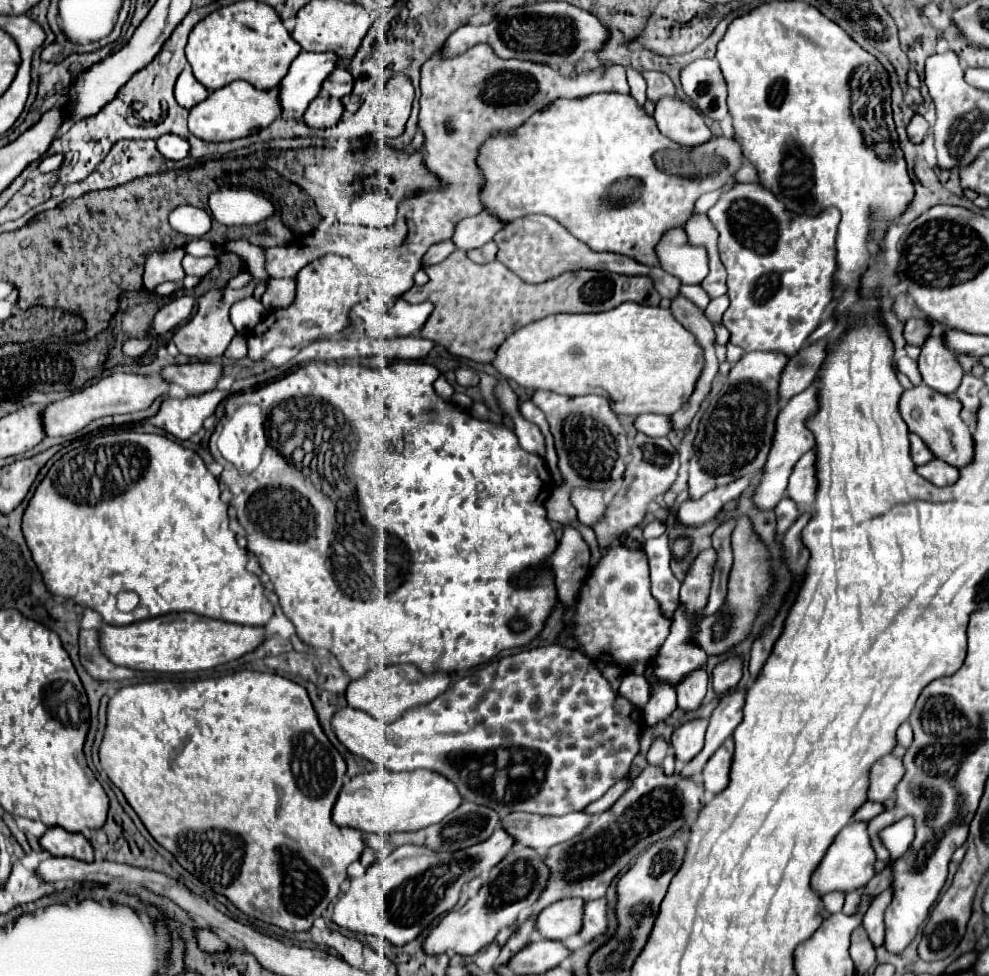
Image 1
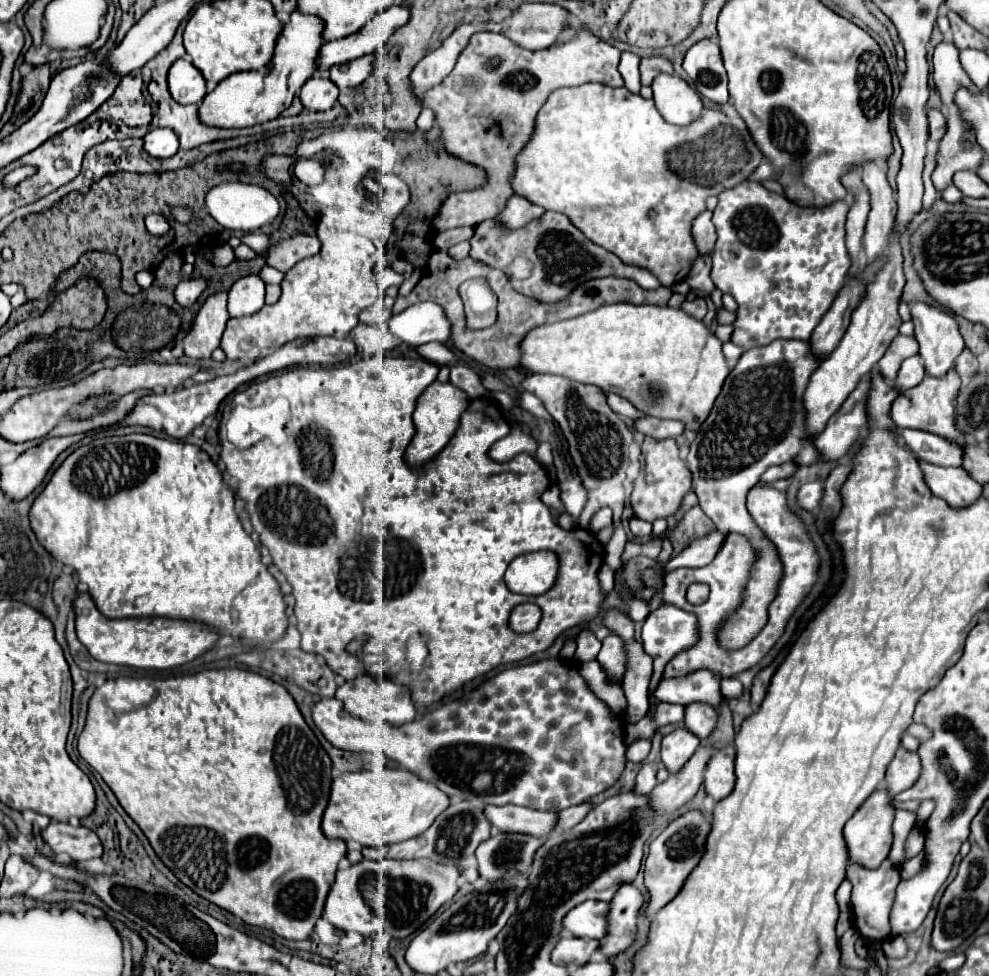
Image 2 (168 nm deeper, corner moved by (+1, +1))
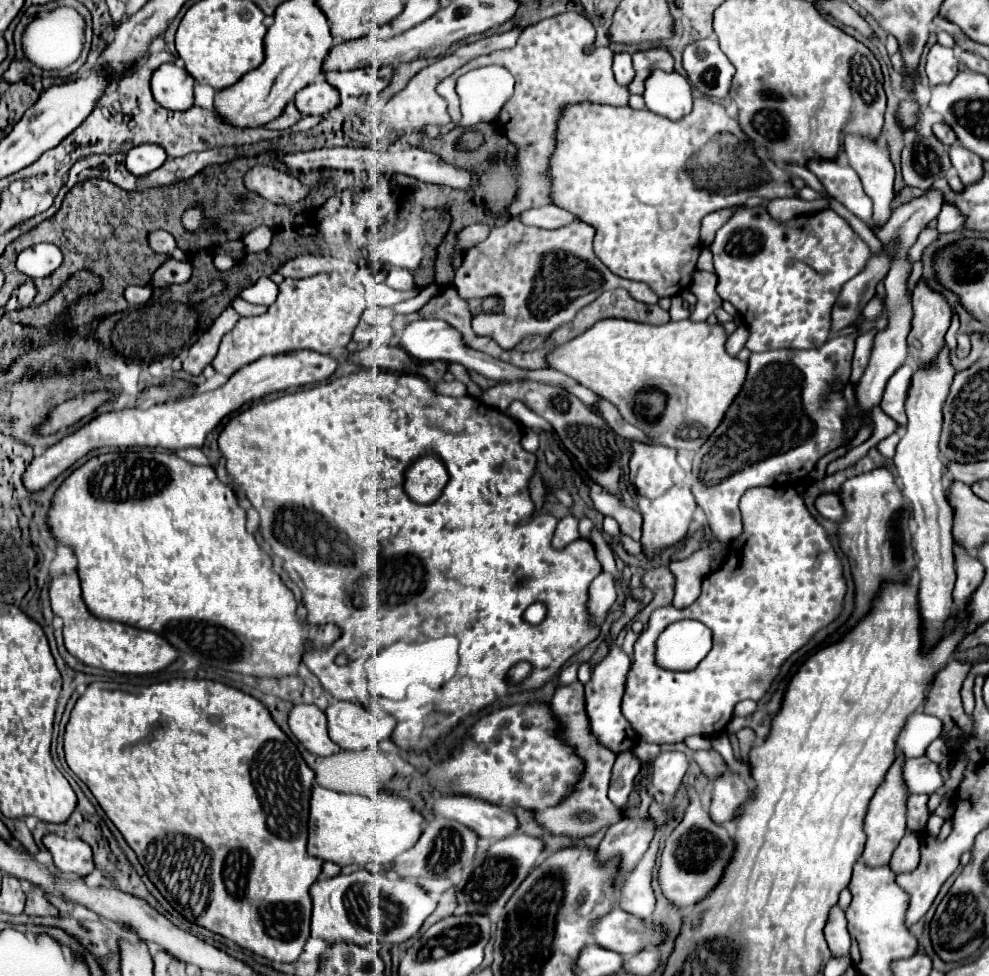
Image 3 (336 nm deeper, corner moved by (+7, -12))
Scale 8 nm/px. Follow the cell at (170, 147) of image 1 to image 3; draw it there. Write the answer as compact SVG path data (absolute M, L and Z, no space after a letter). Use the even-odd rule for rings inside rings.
M144 144L140 148L132 148L126 154L126 168L136 176L144 176L144 172L152 172L160 168L164 162L166 152L156 144Z

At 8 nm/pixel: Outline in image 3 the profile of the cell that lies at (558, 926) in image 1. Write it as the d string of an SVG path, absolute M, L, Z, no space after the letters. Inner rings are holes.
M614 908L610 914L594 920L592 924L594 942L622 956L632 956L646 946L654 946L662 938L662 930L652 928L632 914L624 914L620 908Z

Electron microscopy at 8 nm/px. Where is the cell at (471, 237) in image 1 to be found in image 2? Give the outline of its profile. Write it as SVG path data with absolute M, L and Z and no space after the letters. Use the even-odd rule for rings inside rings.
M514 195L506 209L496 217L500 219L508 229L518 229L518 227L524 227L526 223L542 217L546 213L544 207L538 207L536 203L530 203L528 199L522 199L520 195Z

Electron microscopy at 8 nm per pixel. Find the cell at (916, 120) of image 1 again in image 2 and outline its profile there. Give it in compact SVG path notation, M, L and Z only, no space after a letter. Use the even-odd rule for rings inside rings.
M928 109L928 123L930 123L930 139L940 141L946 133L946 117L938 109Z

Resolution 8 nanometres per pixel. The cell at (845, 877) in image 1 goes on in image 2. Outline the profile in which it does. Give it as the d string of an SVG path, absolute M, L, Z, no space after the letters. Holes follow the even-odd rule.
M878 787L864 805L854 813L854 817L844 827L844 837L848 843L848 853L852 863L862 863L866 867L878 867L890 853L892 847L892 821L894 821L896 809L892 807L892 795L886 791L886 787Z

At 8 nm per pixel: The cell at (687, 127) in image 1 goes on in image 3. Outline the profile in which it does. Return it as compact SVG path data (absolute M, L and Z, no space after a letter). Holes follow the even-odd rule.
M652 72L644 90L646 108L668 120L680 120L692 112L692 88L676 72Z

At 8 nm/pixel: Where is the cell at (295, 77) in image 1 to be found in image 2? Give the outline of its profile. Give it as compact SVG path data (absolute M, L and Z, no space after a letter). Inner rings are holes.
M392 5L386 11L382 11L378 17L374 17L370 23L366 23L362 31L352 33L346 39L324 43L318 57L316 77L328 71L332 65L348 63L352 59L364 57L366 53L372 53L380 41L386 41L396 29L406 25L408 19L410 19L410 9L406 5Z

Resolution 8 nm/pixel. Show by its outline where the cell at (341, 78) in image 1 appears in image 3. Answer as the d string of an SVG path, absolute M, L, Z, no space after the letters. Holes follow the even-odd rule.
M394 66L382 68L358 68L348 72L326 72L324 78L330 86L334 86L342 98L346 96L362 96L362 94L378 94L390 84Z

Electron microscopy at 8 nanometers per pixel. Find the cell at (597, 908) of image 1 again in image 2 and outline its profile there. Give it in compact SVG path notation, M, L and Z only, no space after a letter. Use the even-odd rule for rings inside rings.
M624 883L614 899L610 901L610 909L607 913L607 935L600 941L600 951L606 957L616 957L622 951L626 951L634 937L636 937L636 925L638 925L638 913L646 905L644 895L640 889L636 889L632 883Z

